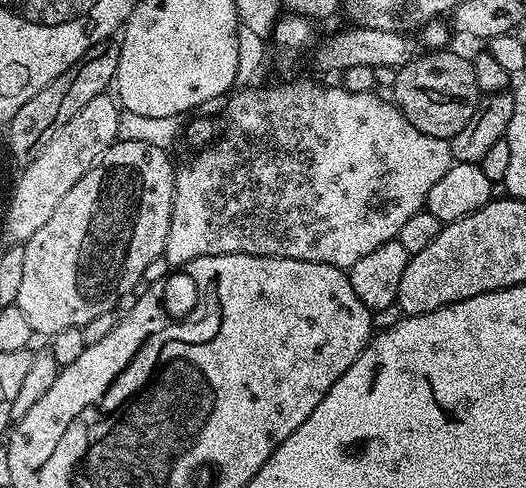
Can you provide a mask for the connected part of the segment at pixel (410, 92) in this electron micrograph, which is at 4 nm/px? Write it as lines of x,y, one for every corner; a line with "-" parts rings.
427,50
416,55
414,60
394,73
393,95
395,107
406,120
417,126
417,130
421,130
421,134
429,134
448,142
459,133
461,126
465,126
465,122
469,122
481,99
472,61
451,51

